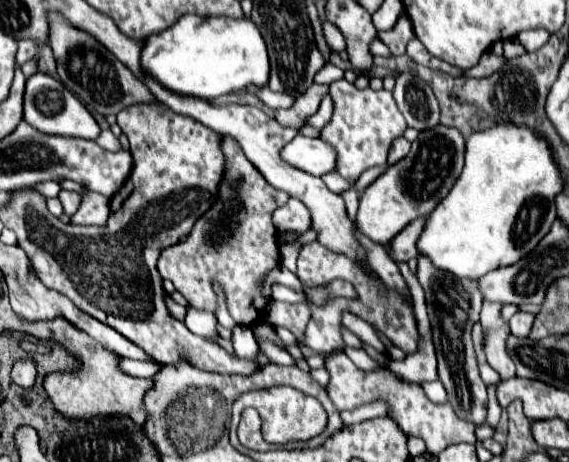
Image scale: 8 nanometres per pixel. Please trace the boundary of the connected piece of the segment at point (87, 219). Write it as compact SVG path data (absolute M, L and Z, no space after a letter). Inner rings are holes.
M59 181L61 189L77 191L81 195L81 205L77 213L71 215L71 223L75 225L105 225L109 217L109 199L101 193L93 193L87 187L81 187L81 183L73 181Z

